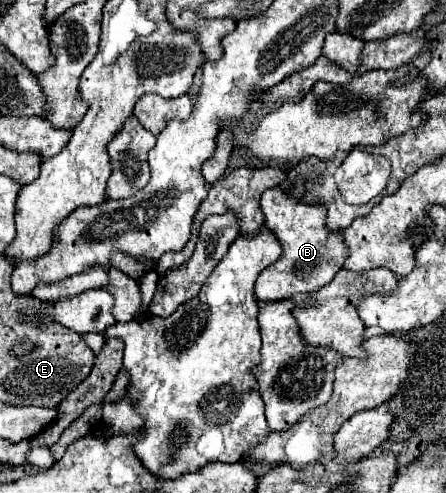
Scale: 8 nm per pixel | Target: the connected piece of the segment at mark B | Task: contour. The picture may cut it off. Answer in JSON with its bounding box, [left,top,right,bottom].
[254,188,346,302]

